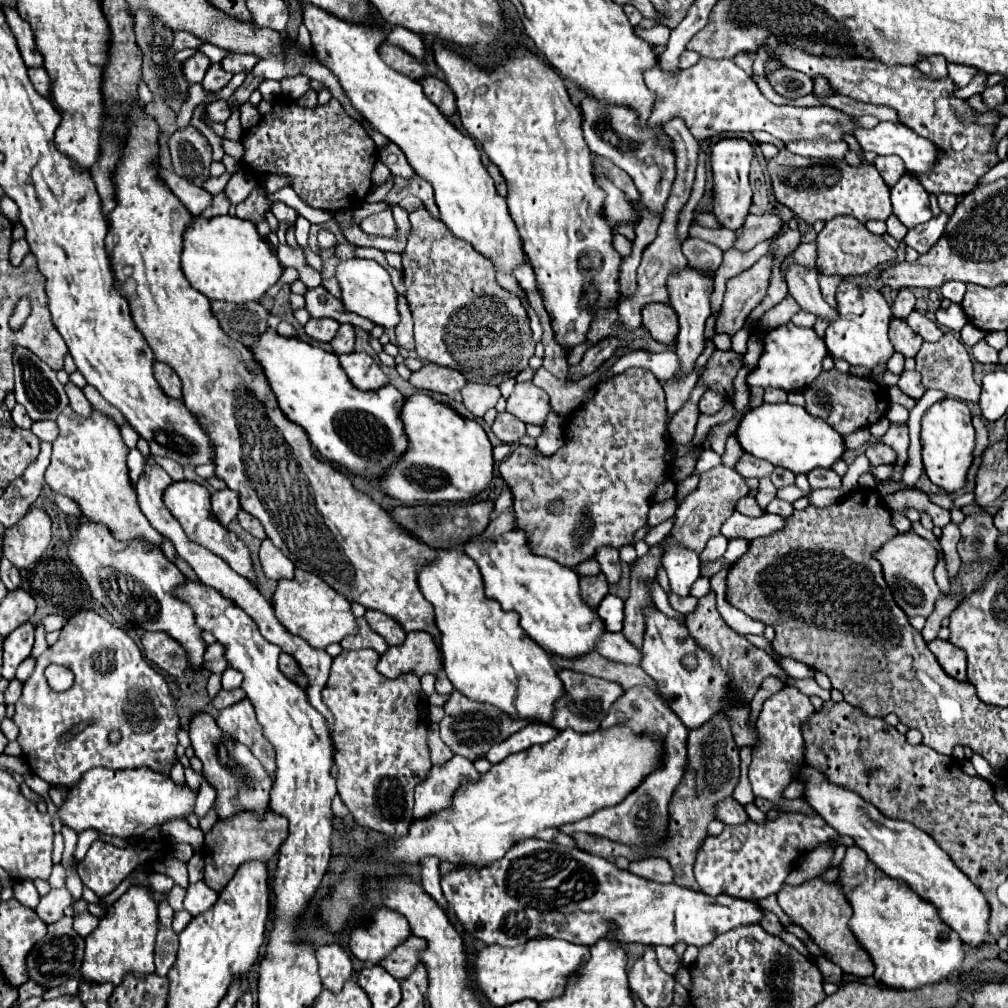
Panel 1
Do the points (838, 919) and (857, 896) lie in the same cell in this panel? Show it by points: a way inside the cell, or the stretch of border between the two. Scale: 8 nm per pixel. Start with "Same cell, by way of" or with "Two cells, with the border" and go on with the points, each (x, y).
Two cells, with the border (836, 883), (841, 887), (846, 900), (852, 907), (853, 914), (848, 922), (848, 928), (854, 934), (859, 947), (870, 955), (875, 968), (873, 976)

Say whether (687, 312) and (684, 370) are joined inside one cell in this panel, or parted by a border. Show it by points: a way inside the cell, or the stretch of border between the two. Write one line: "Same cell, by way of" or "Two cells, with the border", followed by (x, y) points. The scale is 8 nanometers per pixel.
Same cell, by way of (696, 335), (692, 354)

